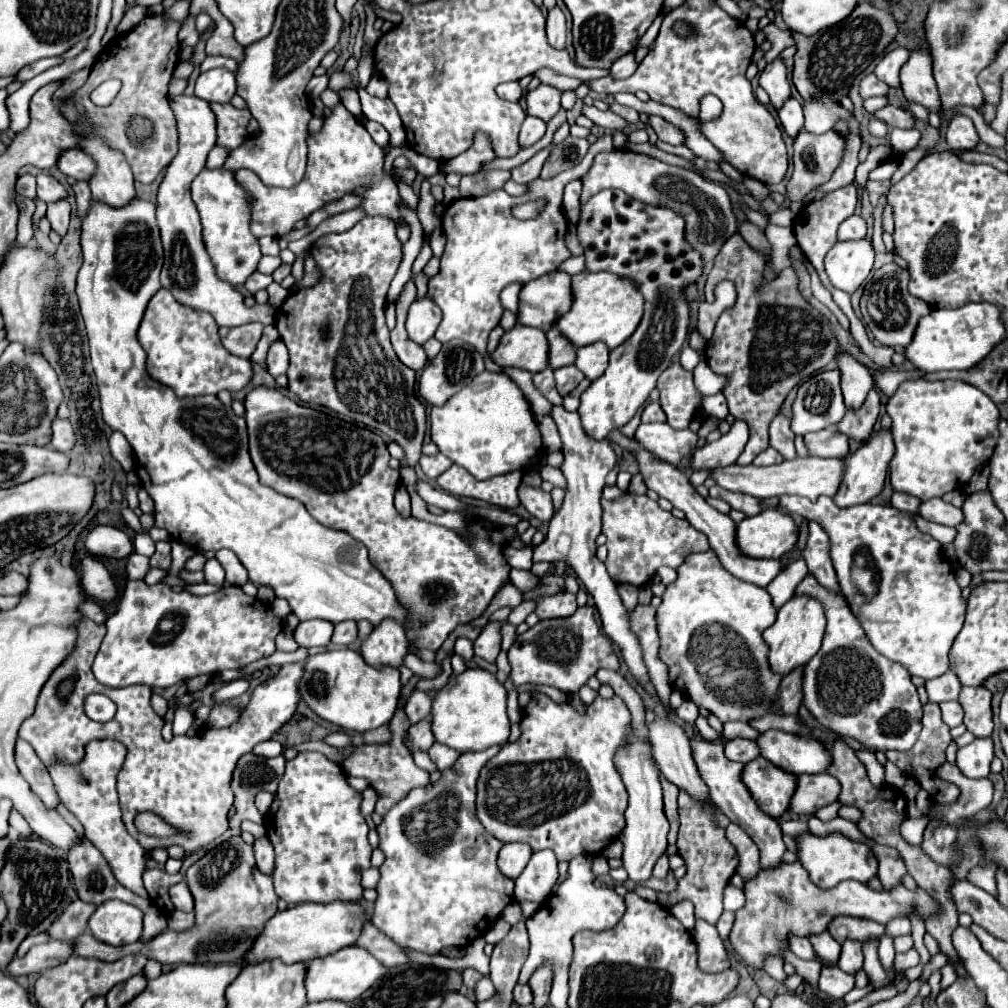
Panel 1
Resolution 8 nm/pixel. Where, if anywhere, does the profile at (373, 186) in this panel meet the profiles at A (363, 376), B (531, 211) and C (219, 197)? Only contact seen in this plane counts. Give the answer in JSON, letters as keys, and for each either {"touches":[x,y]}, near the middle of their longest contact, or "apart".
{"A":{"touches":[384,217]},"B":"apart","C":{"touches":[249,204]}}

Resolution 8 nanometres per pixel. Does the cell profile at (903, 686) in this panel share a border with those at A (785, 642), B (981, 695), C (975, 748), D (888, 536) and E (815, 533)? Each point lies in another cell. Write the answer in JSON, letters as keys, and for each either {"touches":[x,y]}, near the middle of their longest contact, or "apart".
{"A":{"touches":[825,623]},"B":"apart","C":"apart","D":{"touches":[869,639]},"E":{"touches":[821,583]}}

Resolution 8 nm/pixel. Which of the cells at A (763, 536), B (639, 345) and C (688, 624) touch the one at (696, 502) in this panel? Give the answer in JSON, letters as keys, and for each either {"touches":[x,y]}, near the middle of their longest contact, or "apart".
{"A":{"touches":[745,553]},"B":{"touches":[611,432]},"C":{"touches":[731,573]}}

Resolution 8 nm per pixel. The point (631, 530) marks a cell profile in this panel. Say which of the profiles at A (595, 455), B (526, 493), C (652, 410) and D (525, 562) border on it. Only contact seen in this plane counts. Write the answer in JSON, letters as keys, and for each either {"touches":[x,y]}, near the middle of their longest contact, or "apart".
{"A":{"touches":[608,573]},"B":"apart","C":"apart","D":"apart"}

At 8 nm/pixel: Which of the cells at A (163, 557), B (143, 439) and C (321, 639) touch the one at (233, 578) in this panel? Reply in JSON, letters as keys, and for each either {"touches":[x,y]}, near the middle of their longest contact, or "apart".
{"A":"apart","B":{"touches":[237,558]},"C":"apart"}

